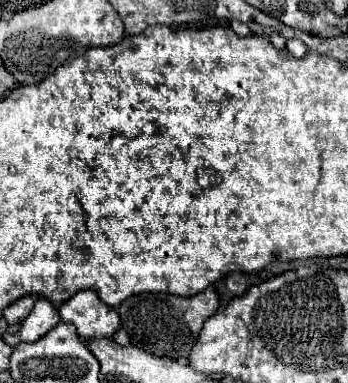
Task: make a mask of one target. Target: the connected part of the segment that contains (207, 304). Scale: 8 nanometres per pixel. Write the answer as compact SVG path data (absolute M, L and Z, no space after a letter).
M206 287L194 297L176 297L168 293L142 293L122 301L118 315L122 319L122 329L130 335L134 347L144 349L156 357L188 357L192 345L196 343L198 331L202 329L204 321L214 315L218 309L218 295L214 287Z

